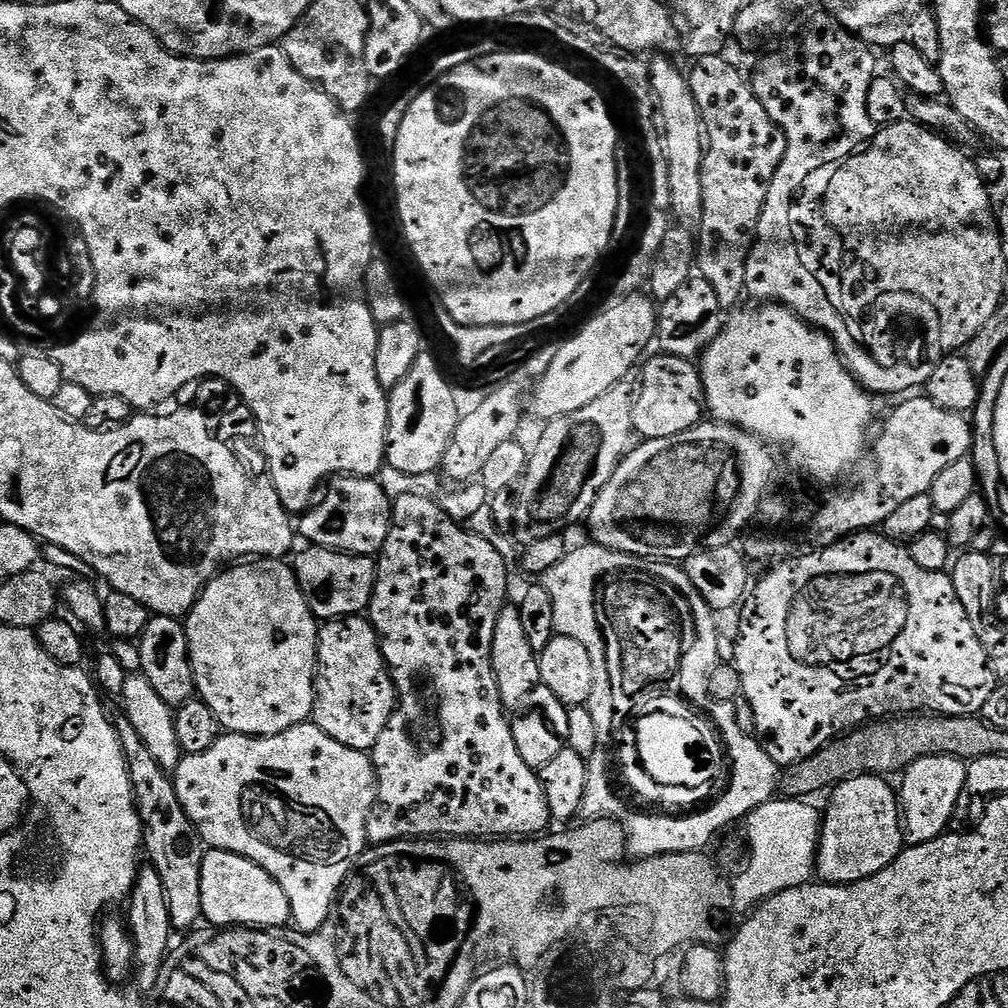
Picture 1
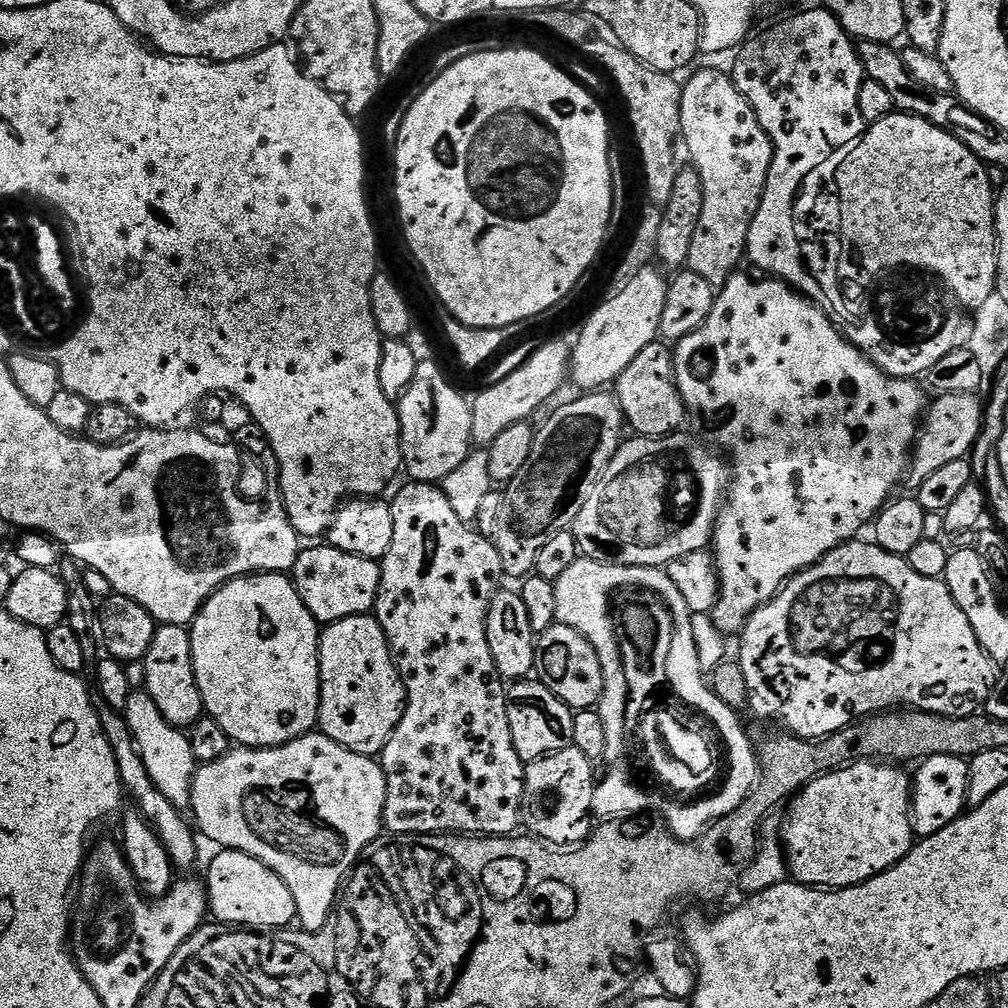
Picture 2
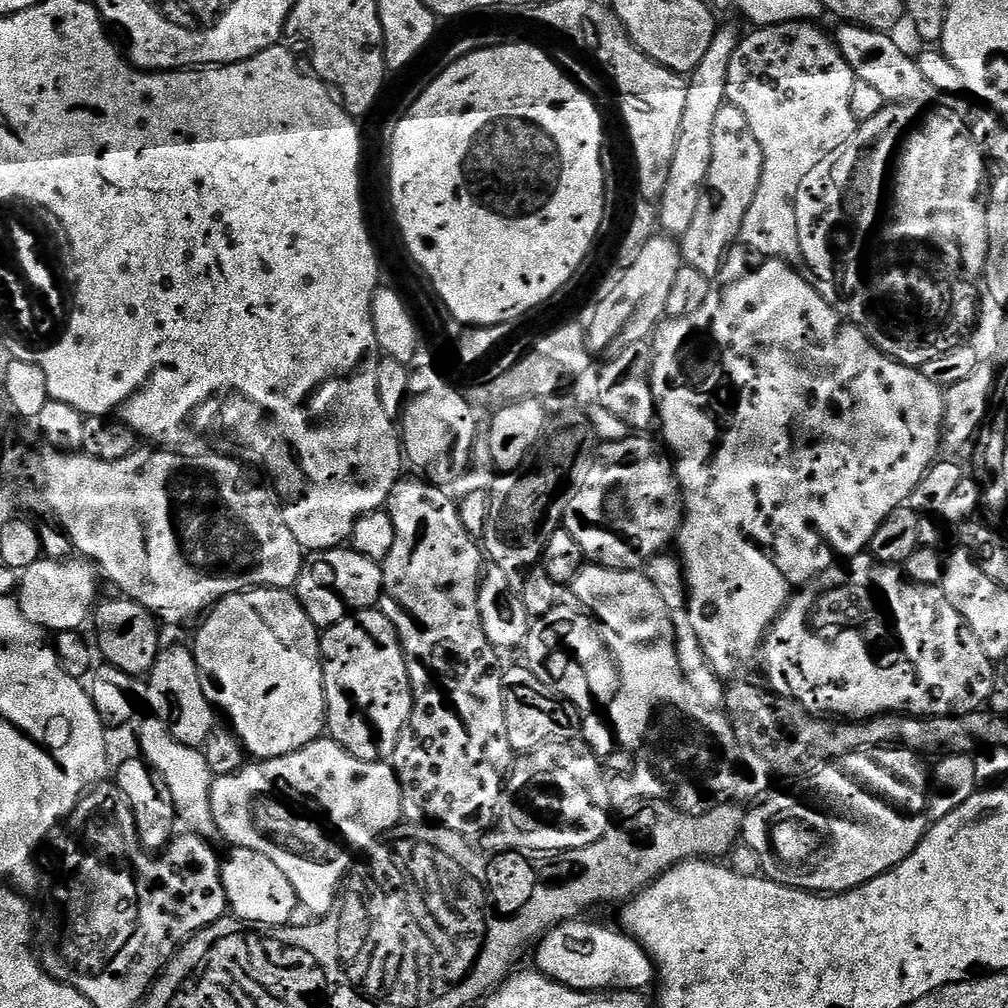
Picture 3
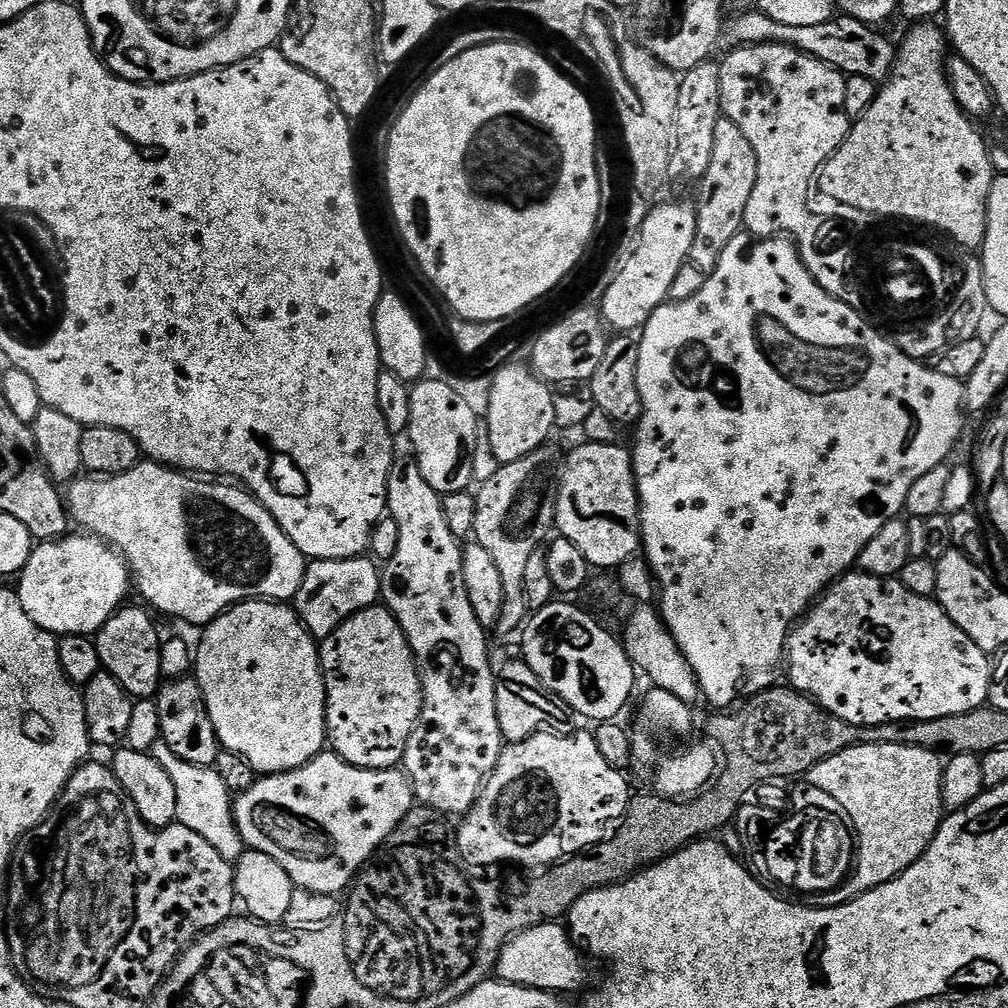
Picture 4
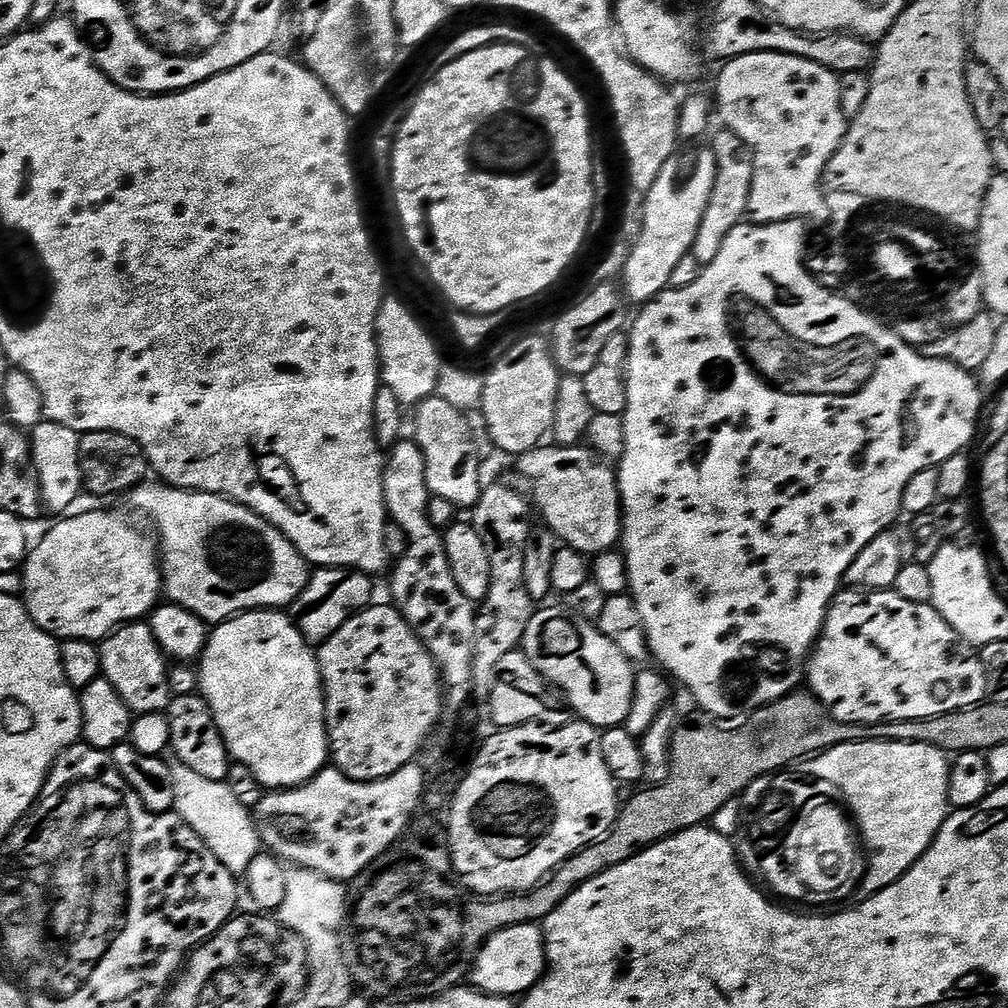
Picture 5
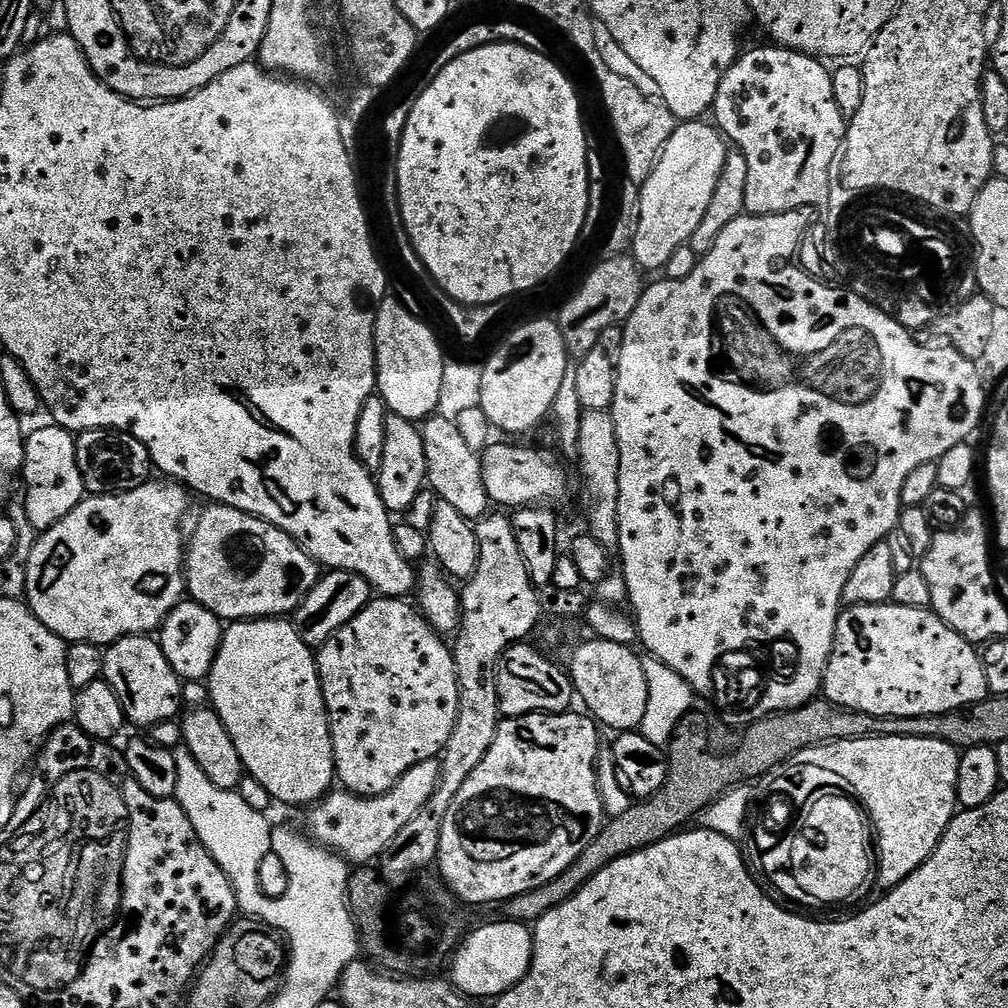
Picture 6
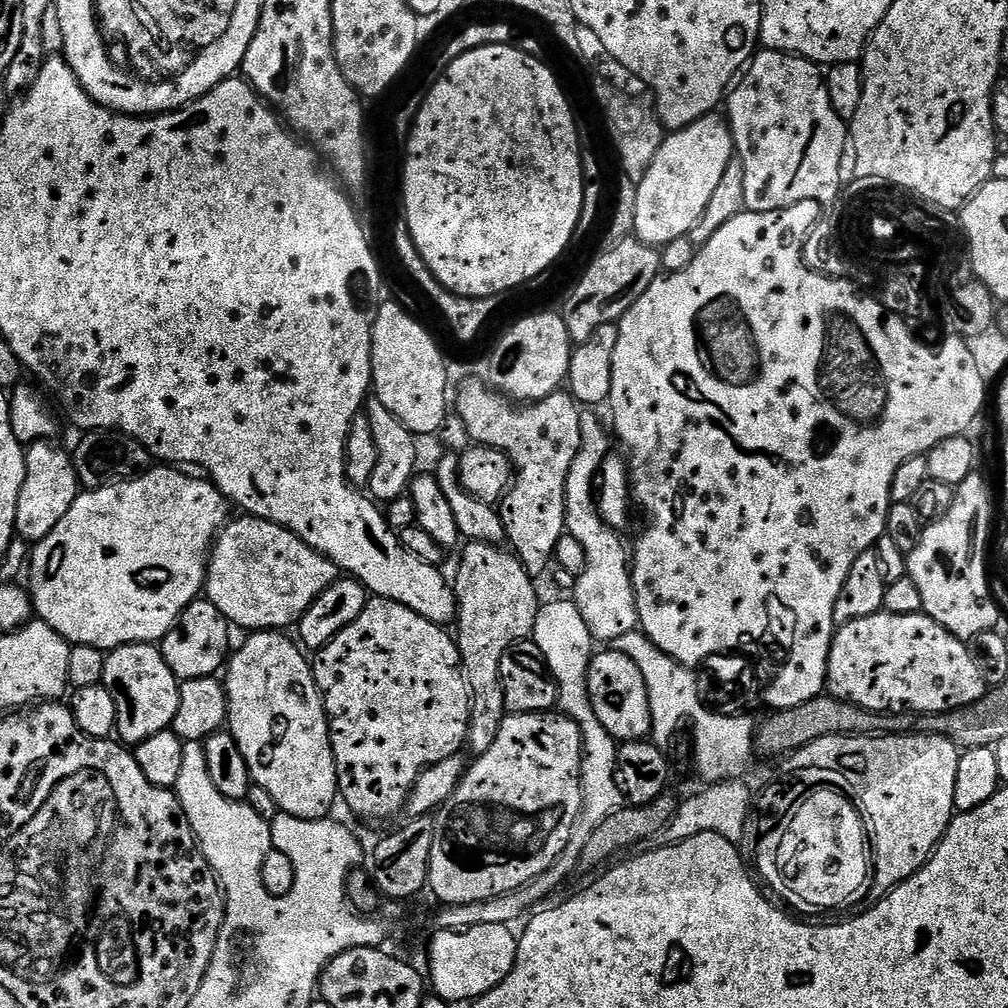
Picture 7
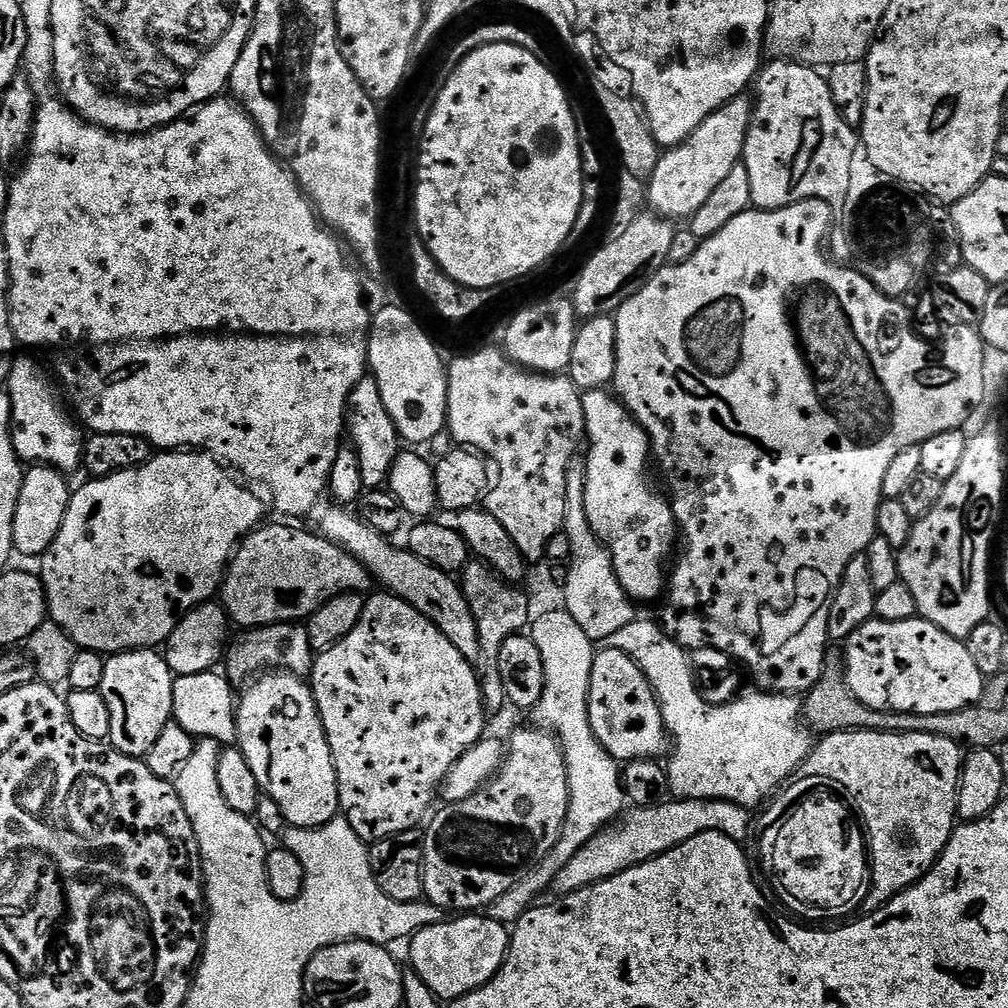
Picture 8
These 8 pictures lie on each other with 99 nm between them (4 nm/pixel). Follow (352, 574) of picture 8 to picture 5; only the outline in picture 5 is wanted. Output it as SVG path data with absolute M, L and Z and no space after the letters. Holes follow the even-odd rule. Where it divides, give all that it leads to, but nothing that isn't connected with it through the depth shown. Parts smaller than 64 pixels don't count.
M152 483L139 484L127 493L126 500L142 515L149 516L156 527L158 552L162 557L162 592L171 603L215 626L242 612L287 609L302 594L308 585L310 565L273 524L227 496Z

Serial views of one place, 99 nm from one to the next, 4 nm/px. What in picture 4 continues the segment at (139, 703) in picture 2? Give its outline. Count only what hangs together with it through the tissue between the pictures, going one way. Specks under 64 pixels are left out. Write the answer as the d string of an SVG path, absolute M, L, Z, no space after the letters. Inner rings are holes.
M156 742L150 748L150 755L160 763L162 770L166 770L166 774L170 774L170 782L174 782L178 798L176 820L194 830L194 834L202 834L202 838L206 838L206 842L210 842L210 846L214 846L214 850L222 854L222 858L230 862L239 860L240 855L246 851L246 845L232 816L234 796L229 792L226 782L218 778L215 767L203 768L190 762L182 762L182 758L178 758L178 754L174 754L174 750L170 750L170 746L162 742Z

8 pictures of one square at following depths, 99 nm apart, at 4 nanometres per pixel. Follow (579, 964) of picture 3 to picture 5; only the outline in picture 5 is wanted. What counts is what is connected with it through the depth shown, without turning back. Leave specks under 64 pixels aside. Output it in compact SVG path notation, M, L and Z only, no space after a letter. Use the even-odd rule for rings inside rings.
M524 923L503 928L485 942L470 973L470 982L487 994L514 998L536 985L546 968L543 929L537 923Z

